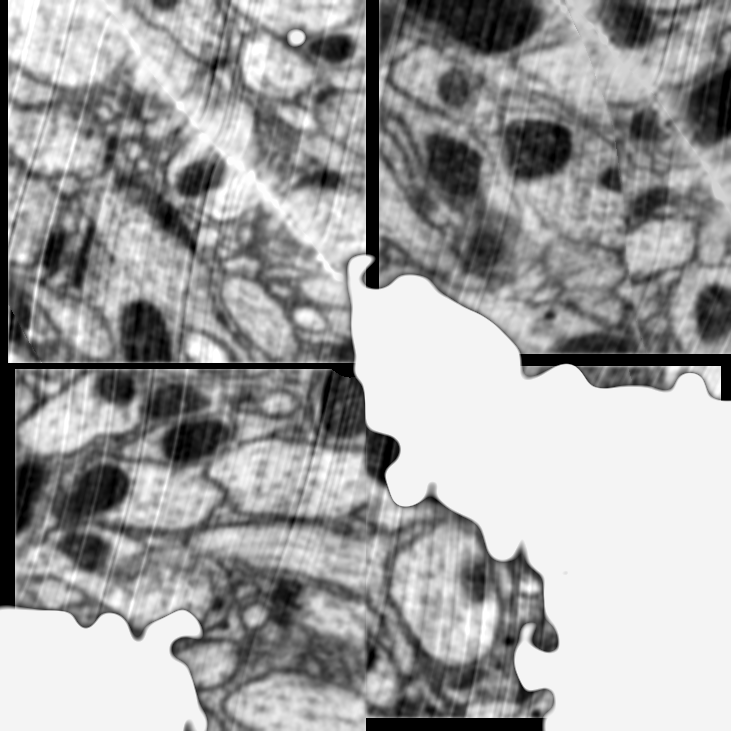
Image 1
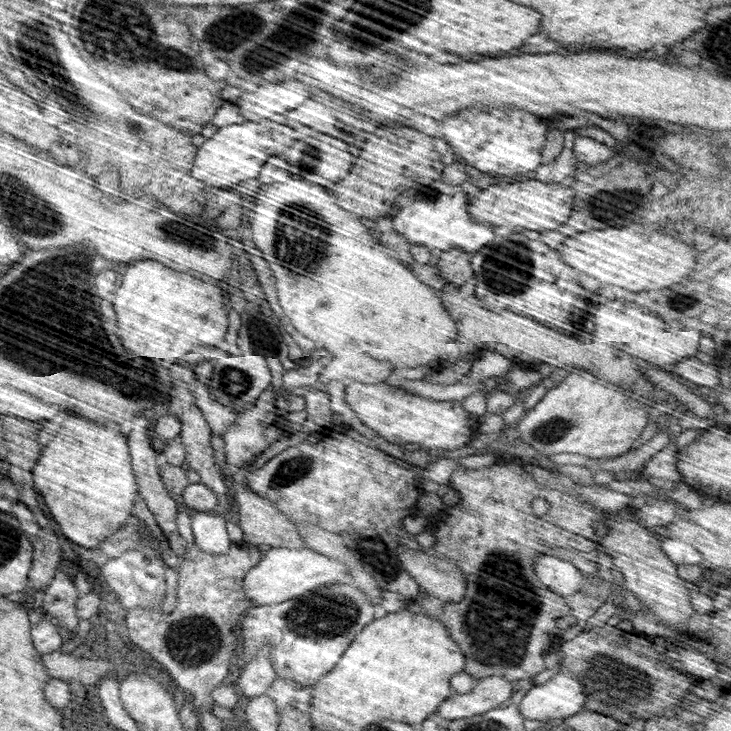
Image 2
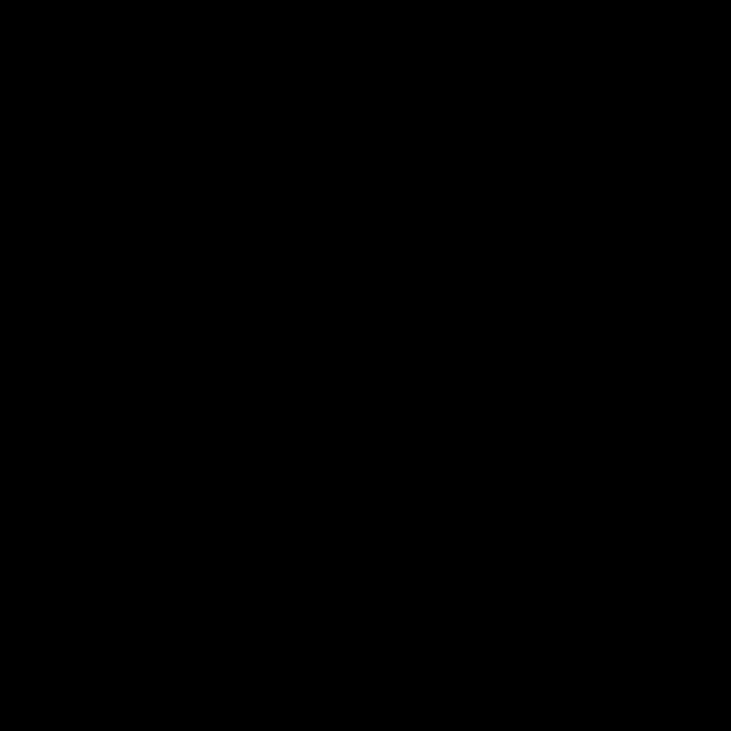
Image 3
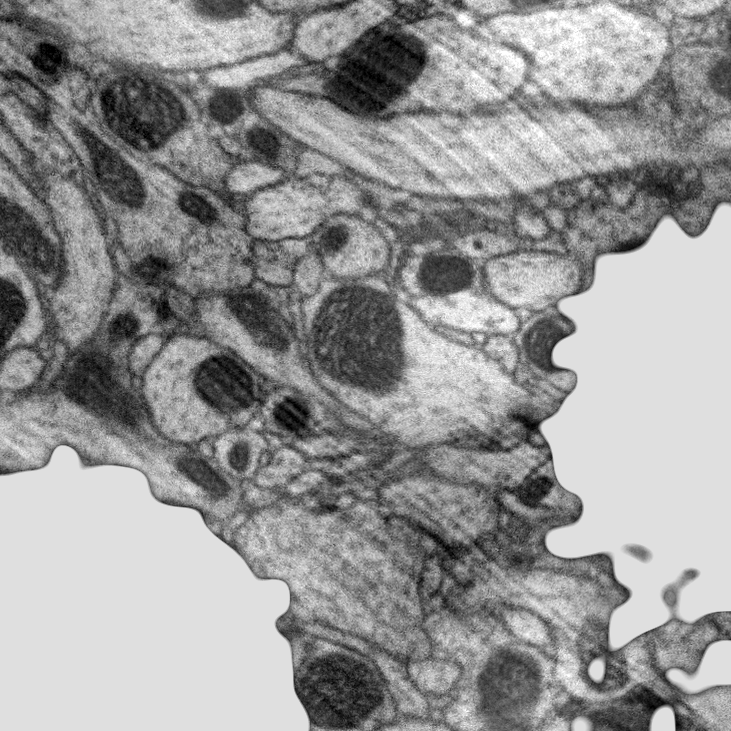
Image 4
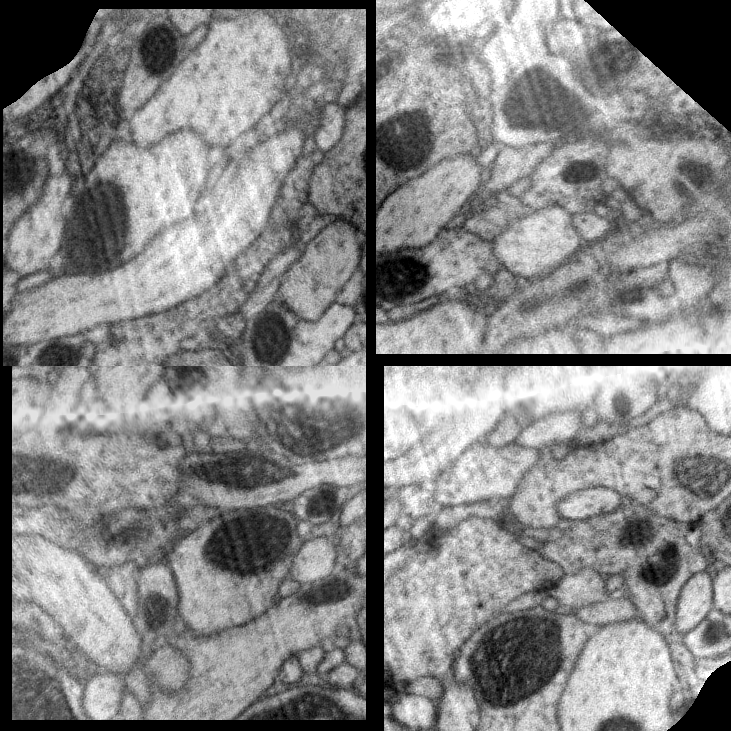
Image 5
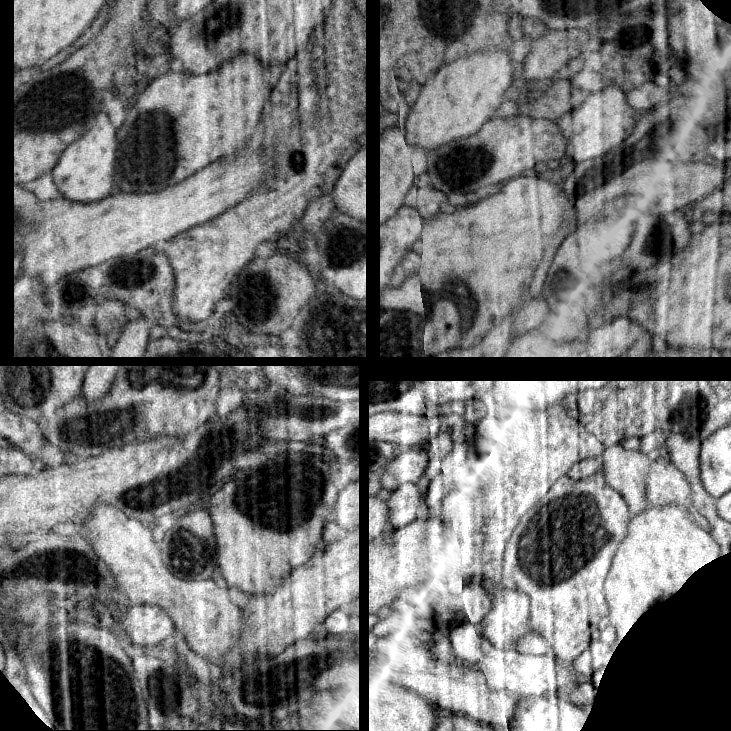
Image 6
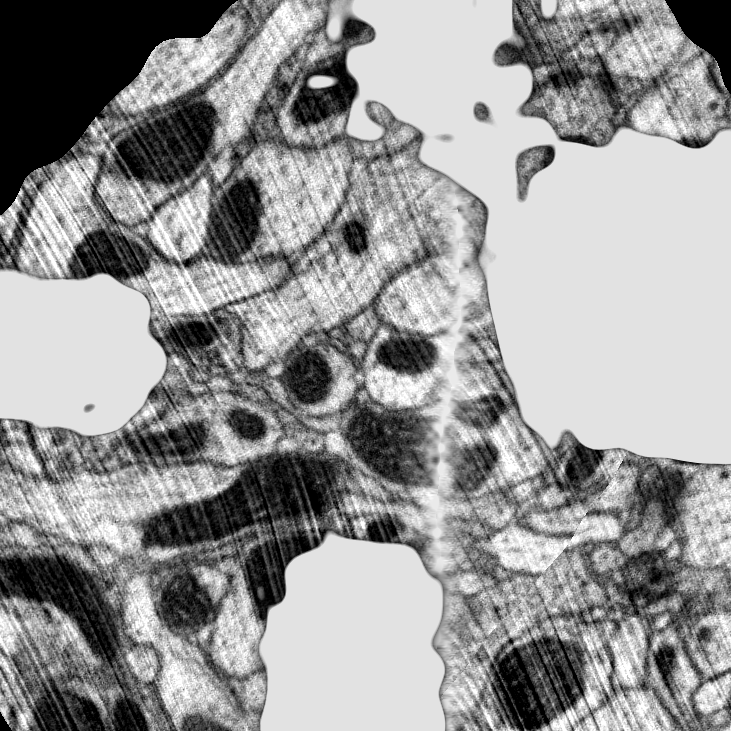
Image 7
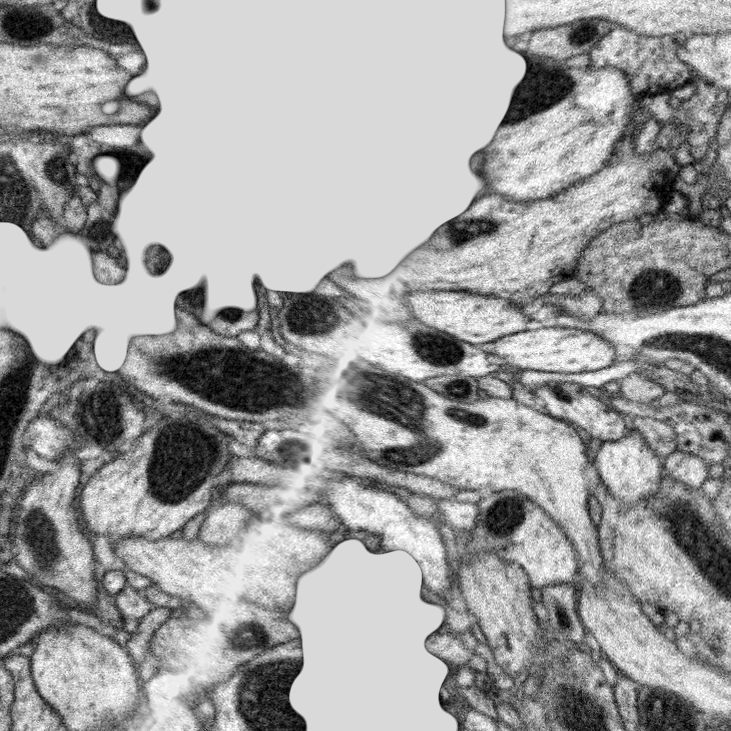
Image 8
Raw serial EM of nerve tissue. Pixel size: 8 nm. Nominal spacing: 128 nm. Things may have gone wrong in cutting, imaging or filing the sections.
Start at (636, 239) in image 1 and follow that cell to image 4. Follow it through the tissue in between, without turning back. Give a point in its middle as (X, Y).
(292, 211)

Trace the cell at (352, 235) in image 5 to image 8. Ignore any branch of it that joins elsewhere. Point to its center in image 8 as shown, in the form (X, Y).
(475, 320)

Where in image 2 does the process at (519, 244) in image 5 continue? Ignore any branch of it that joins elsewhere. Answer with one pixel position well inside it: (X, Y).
(624, 334)

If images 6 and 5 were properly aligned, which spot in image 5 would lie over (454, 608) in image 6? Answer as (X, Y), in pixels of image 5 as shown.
(395, 683)

